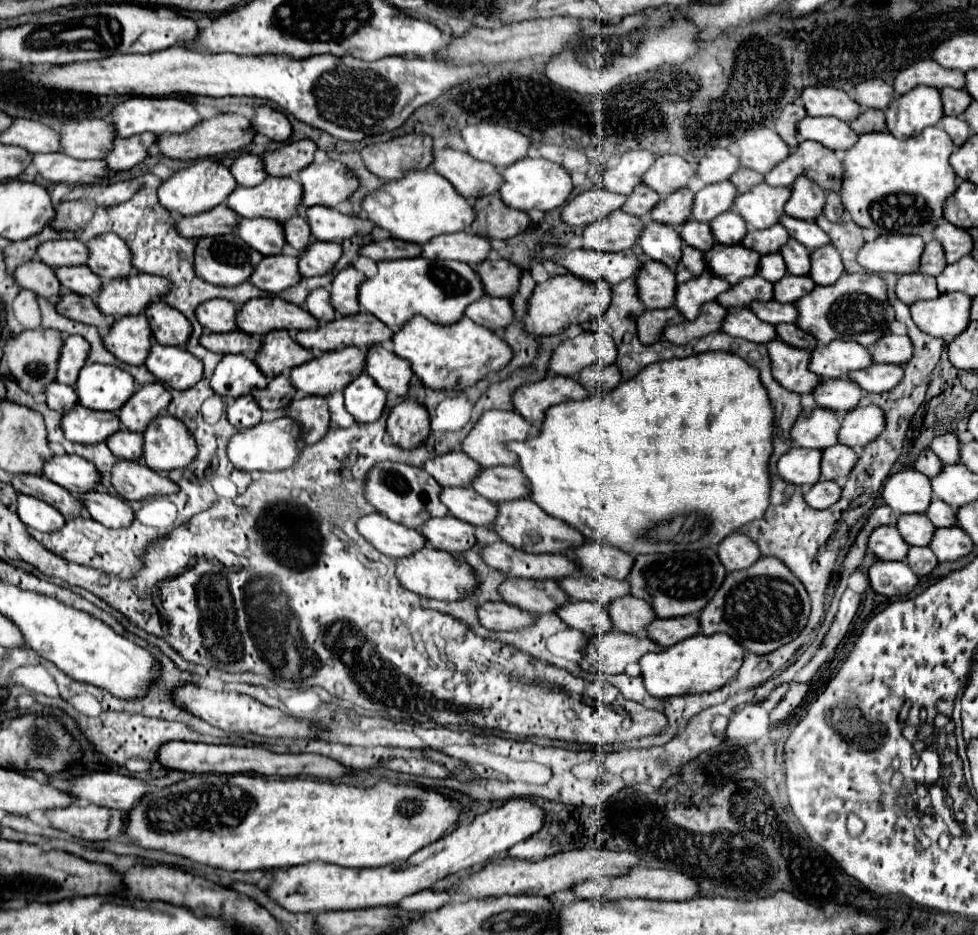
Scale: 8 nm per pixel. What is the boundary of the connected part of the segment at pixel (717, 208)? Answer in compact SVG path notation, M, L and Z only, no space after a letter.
M721 181L721 183L713 183L703 187L701 191L697 191L695 195L695 203L693 203L693 217L697 221L713 221L713 217L731 211L733 209L733 201L737 199L737 189L733 189L731 181Z

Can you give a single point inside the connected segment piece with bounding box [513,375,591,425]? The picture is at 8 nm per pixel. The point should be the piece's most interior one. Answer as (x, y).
(531, 401)

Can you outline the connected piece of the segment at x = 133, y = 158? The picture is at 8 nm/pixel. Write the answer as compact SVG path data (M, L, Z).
M141 133L127 139L117 139L113 151L105 157L105 161L113 171L133 169L149 155L149 147L155 143L157 143L157 135L153 133Z

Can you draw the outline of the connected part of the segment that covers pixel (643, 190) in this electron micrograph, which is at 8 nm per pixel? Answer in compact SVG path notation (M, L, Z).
M639 185L629 197L627 203L623 205L623 211L629 215L637 215L637 217L647 217L651 213L651 209L661 201L661 195L655 193L653 189L649 189L647 185Z

